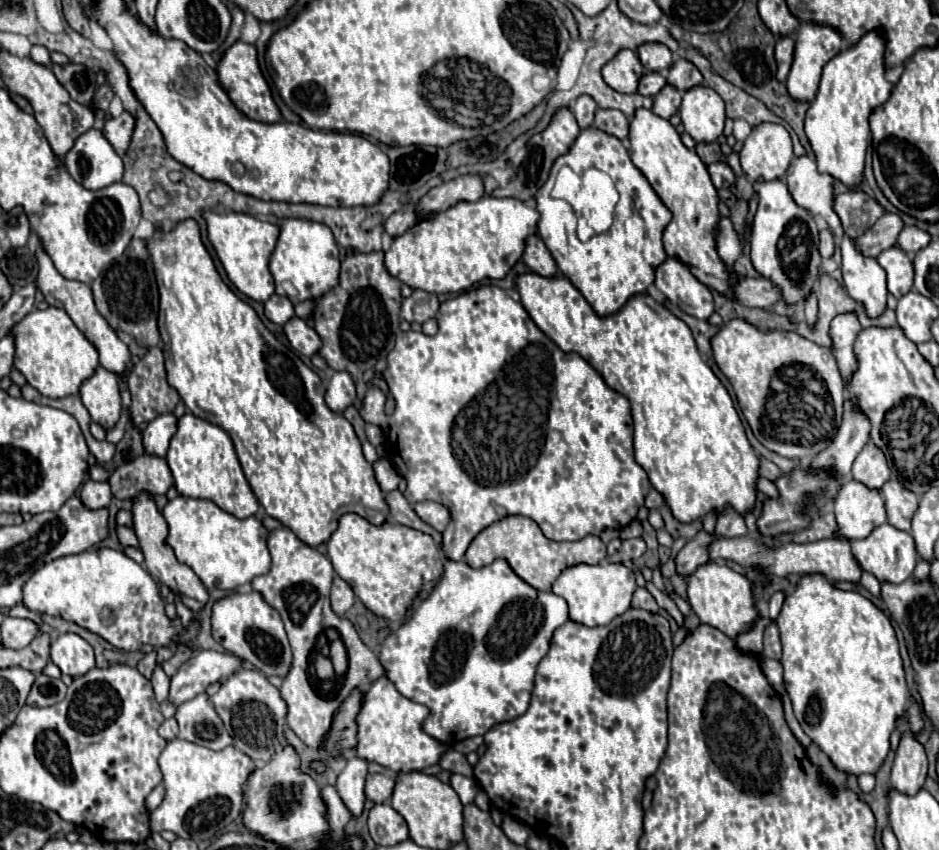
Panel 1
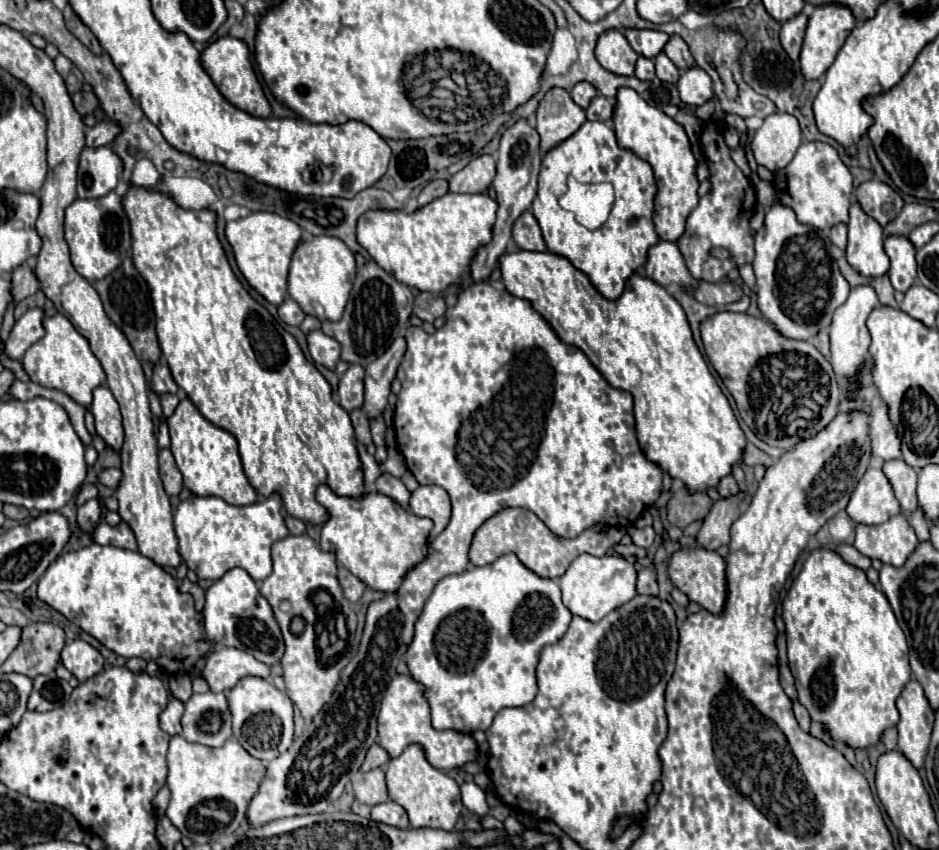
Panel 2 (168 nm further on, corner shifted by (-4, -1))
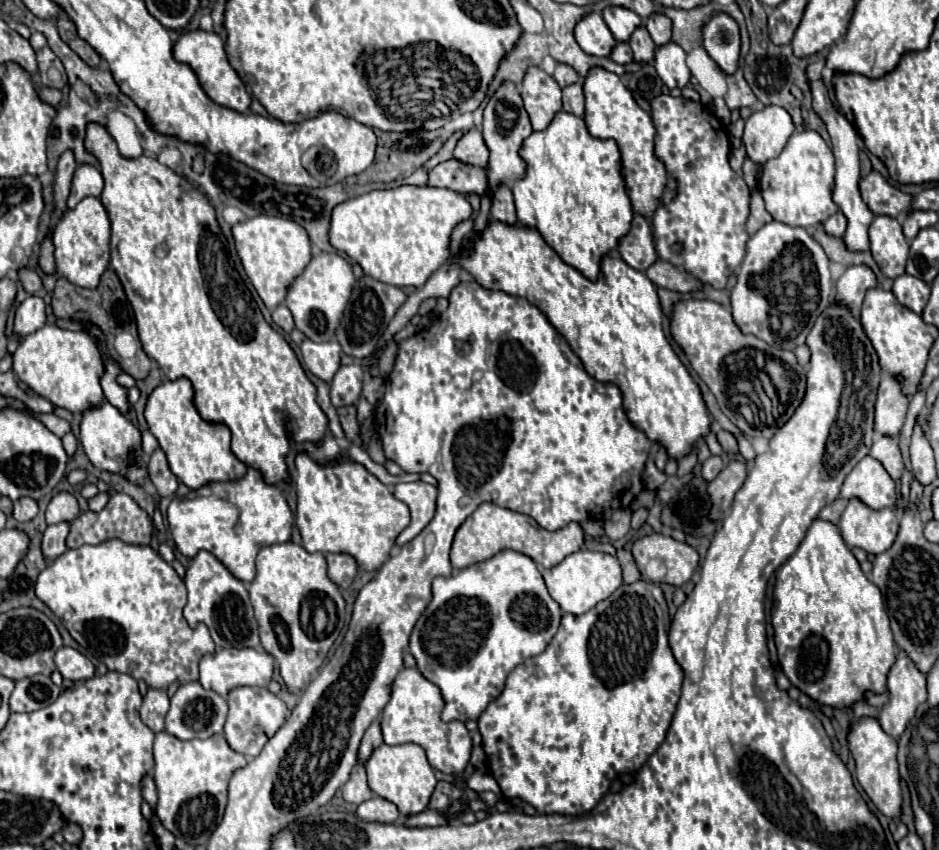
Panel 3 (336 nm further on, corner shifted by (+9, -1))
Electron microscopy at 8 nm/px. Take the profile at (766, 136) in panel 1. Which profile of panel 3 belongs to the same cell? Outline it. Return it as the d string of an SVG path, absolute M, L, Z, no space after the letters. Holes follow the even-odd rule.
M768 105L762 111L754 111L746 121L742 135L748 159L752 159L756 165L762 165L780 155L792 133L794 123L786 109Z

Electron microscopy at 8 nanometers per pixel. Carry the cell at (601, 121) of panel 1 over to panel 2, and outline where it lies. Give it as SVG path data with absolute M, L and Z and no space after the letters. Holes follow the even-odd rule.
M603 95L593 97L589 107L585 109L587 119L589 121L611 121L613 105L615 105L615 99L609 99L609 97L603 97Z

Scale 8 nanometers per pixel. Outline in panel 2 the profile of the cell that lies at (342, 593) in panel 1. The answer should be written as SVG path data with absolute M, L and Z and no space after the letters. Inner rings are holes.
M339 565L339 583L343 587L345 597L351 603L355 603L363 595L363 591L365 591L365 583L359 577L355 577L349 569L345 569L343 565Z

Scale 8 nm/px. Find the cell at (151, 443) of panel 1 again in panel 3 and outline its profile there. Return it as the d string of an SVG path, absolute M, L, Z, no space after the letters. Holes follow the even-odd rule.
M144 431L144 433L142 433L142 451L144 451L144 459L148 459L156 447L158 447L156 437L154 437L150 431Z

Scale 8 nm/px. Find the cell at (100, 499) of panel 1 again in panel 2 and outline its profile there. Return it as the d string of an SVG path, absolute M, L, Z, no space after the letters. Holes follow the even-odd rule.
M91 499L77 509L77 527L81 531L91 531L95 527L95 523L99 521L99 517L101 517L99 503L97 503L97 499Z

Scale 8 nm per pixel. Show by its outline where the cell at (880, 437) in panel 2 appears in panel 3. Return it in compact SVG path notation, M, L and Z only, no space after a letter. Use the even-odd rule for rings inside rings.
M882 375L874 409L874 433L896 437L908 411L908 399L902 395L898 381L890 375Z

